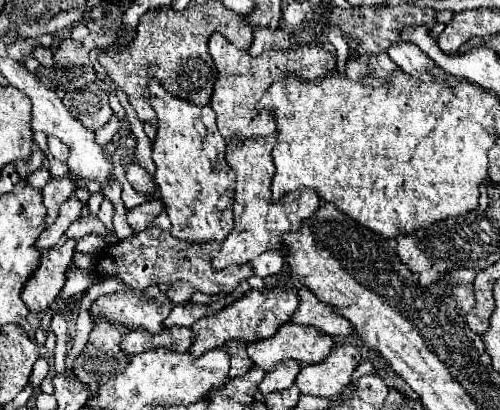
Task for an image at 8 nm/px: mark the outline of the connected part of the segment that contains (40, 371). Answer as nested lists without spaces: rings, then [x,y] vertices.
[[[37,360],[35,366],[33,366],[33,372],[31,372],[31,378],[29,378],[31,388],[41,386],[41,382],[47,378],[47,374],[49,374],[49,362],[47,360]]]

